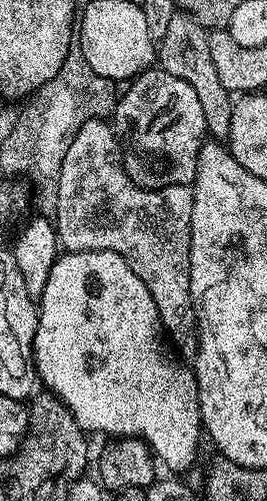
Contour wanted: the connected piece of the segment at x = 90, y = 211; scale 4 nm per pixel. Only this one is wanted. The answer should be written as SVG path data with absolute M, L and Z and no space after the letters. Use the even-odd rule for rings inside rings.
M90 119L77 129L77 137L65 153L53 208L58 242L67 251L112 251L125 257L129 269L145 281L170 342L191 352L197 347L195 304L191 301L194 201L194 190L188 185L149 189L133 182L116 128L107 119Z

